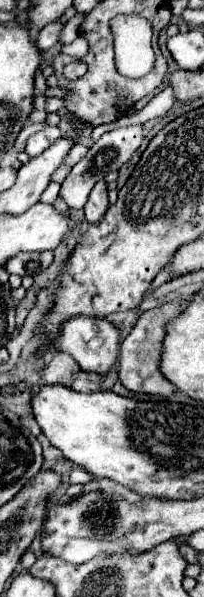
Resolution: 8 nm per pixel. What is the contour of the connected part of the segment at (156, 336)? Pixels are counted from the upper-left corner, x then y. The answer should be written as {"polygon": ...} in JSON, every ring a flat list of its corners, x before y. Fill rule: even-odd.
{"polygon":[[172,301,168,305,162,305,158,309,146,311,140,315,138,323,134,325,132,333,122,341,120,345,120,367,118,367,118,377,120,383,134,393,146,393,146,395,172,395,176,387,164,379,164,375,158,369,160,363,160,351,162,351,162,339,166,335,166,323,180,313,180,307,184,307,184,301]]}

